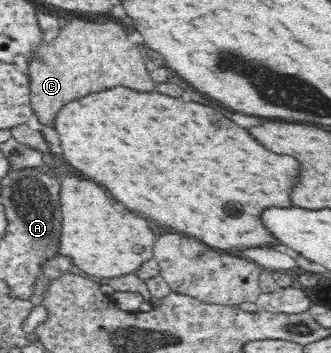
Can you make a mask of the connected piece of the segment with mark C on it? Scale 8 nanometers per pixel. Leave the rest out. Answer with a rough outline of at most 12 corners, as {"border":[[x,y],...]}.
{"border":[[74,18],[29,66],[30,105],[56,129],[72,101],[152,91],[128,29]]}

